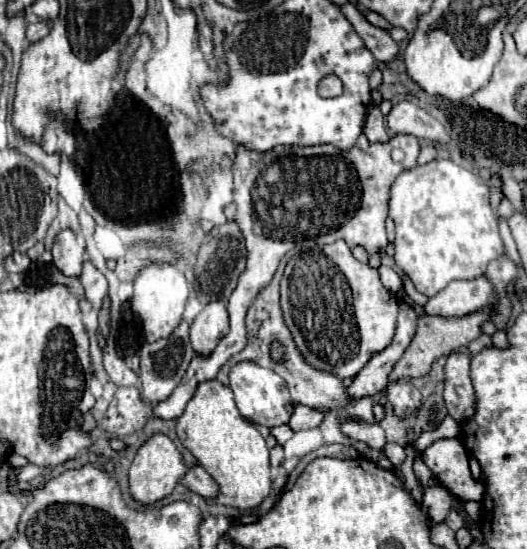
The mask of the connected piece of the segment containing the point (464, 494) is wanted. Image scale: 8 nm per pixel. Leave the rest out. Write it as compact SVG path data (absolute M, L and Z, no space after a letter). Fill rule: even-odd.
M441 438L435 440L425 452L423 462L433 472L433 476L439 480L441 486L445 486L449 492L453 492L463 502L467 500L481 500L485 494L485 486L479 484L469 470L469 454L461 452L461 440L459 438Z

